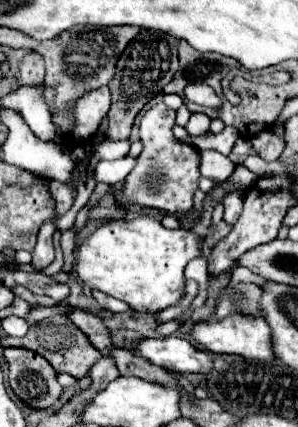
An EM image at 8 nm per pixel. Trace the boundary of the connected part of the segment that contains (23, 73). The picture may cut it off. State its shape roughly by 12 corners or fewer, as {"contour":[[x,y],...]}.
{"contour":[[38,52],[18,64],[16,84],[38,86],[44,80],[44,60]]}

